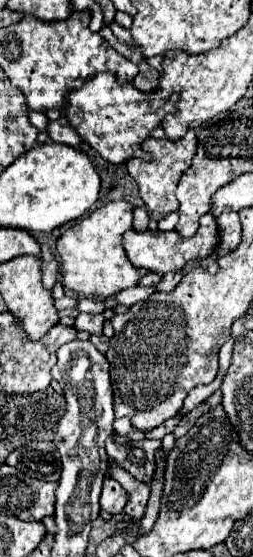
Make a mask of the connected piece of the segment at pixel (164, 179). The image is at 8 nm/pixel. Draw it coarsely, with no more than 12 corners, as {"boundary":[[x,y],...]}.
{"boundary":[[147,139],[151,161],[129,159],[127,171],[153,221],[179,209],[175,189],[197,145]]}

